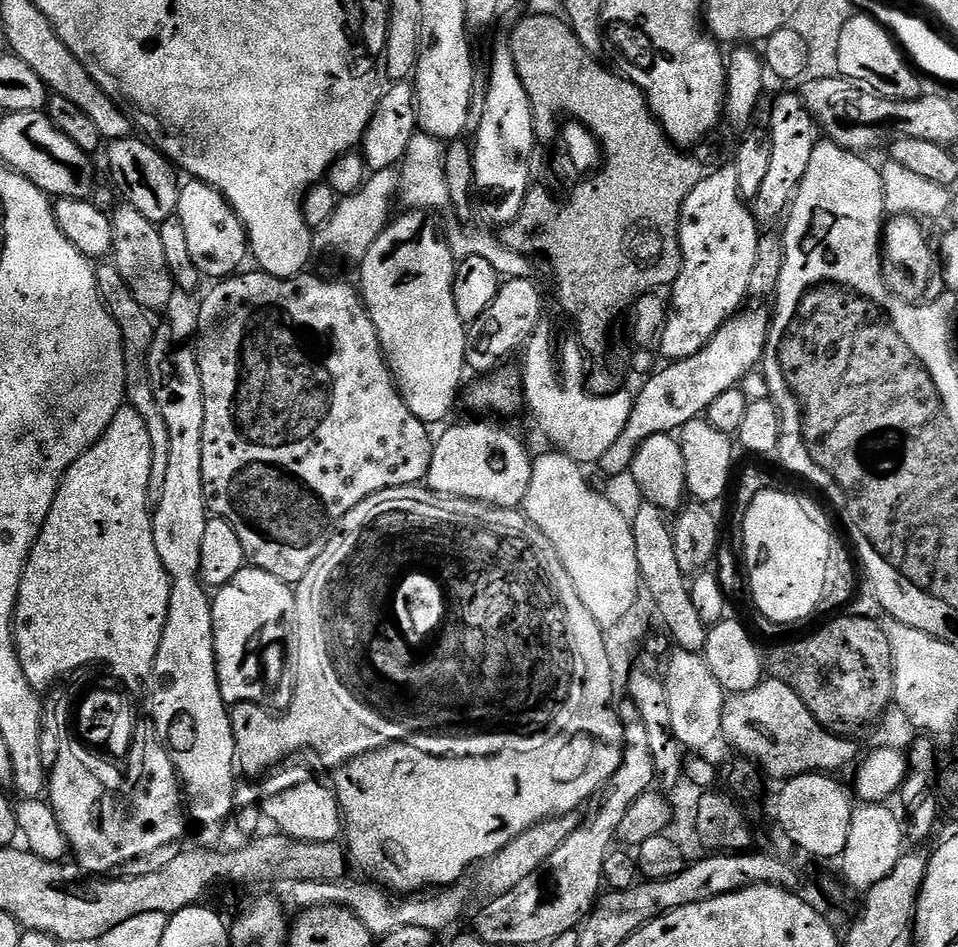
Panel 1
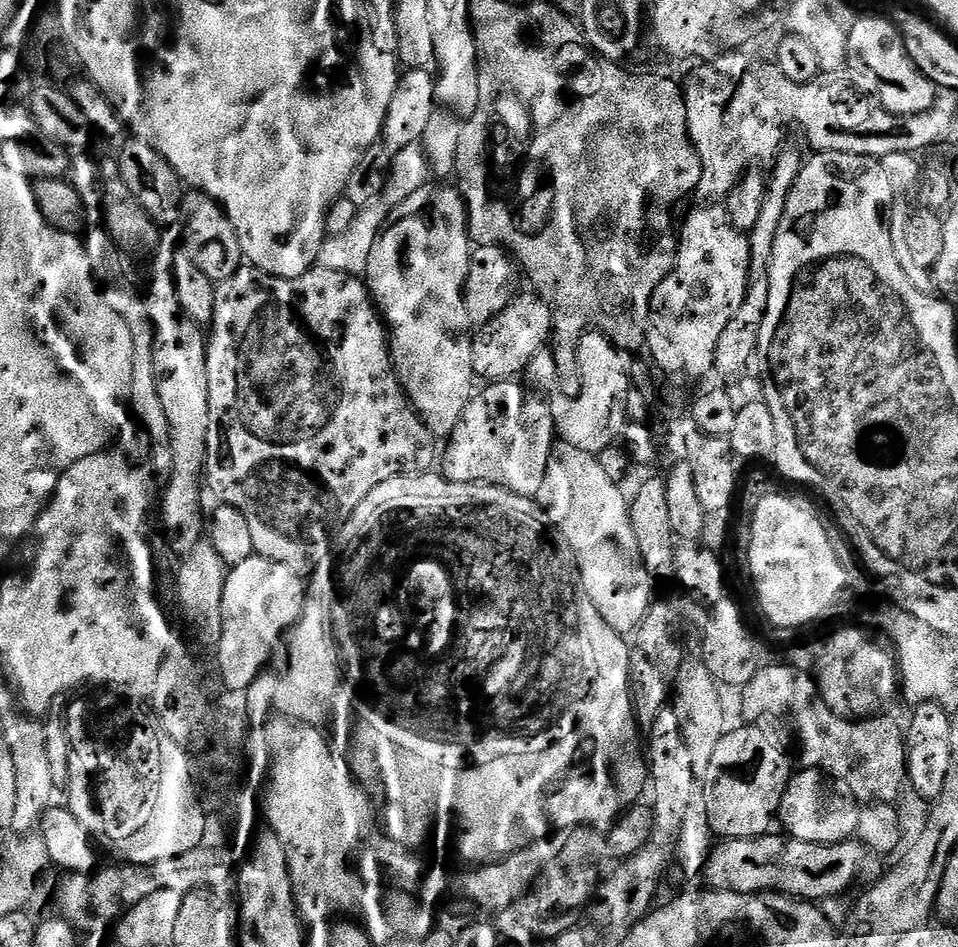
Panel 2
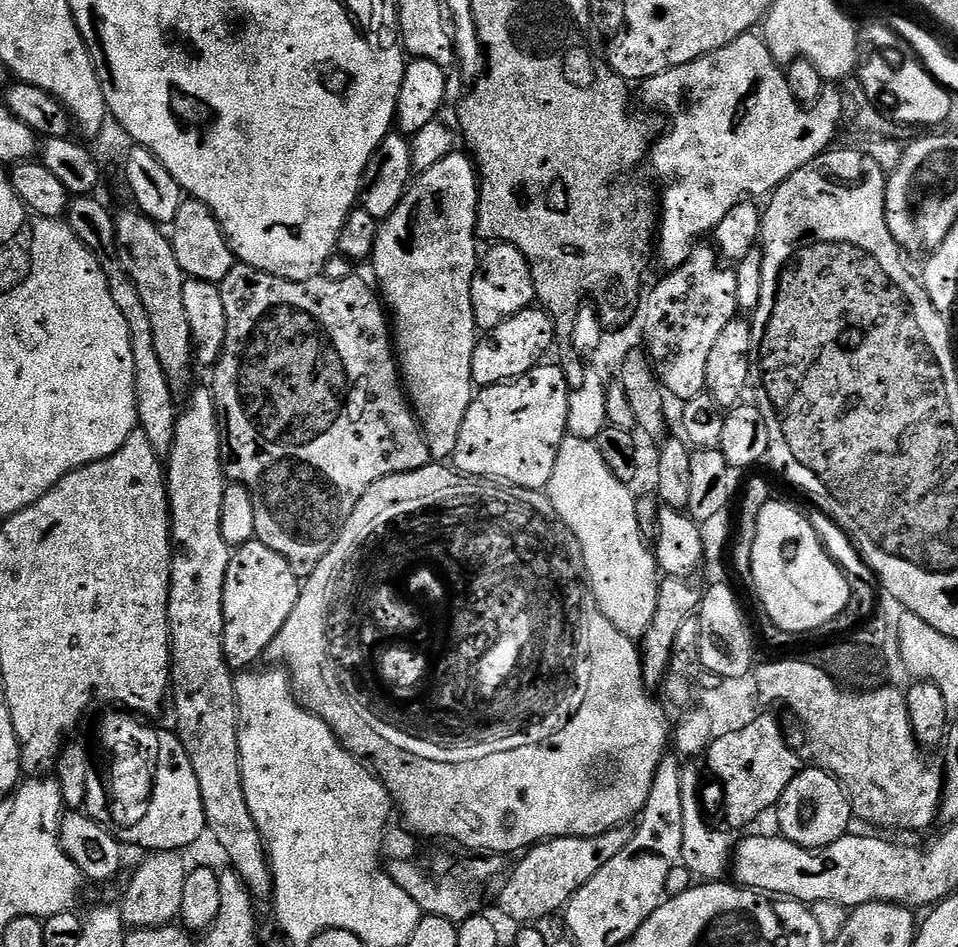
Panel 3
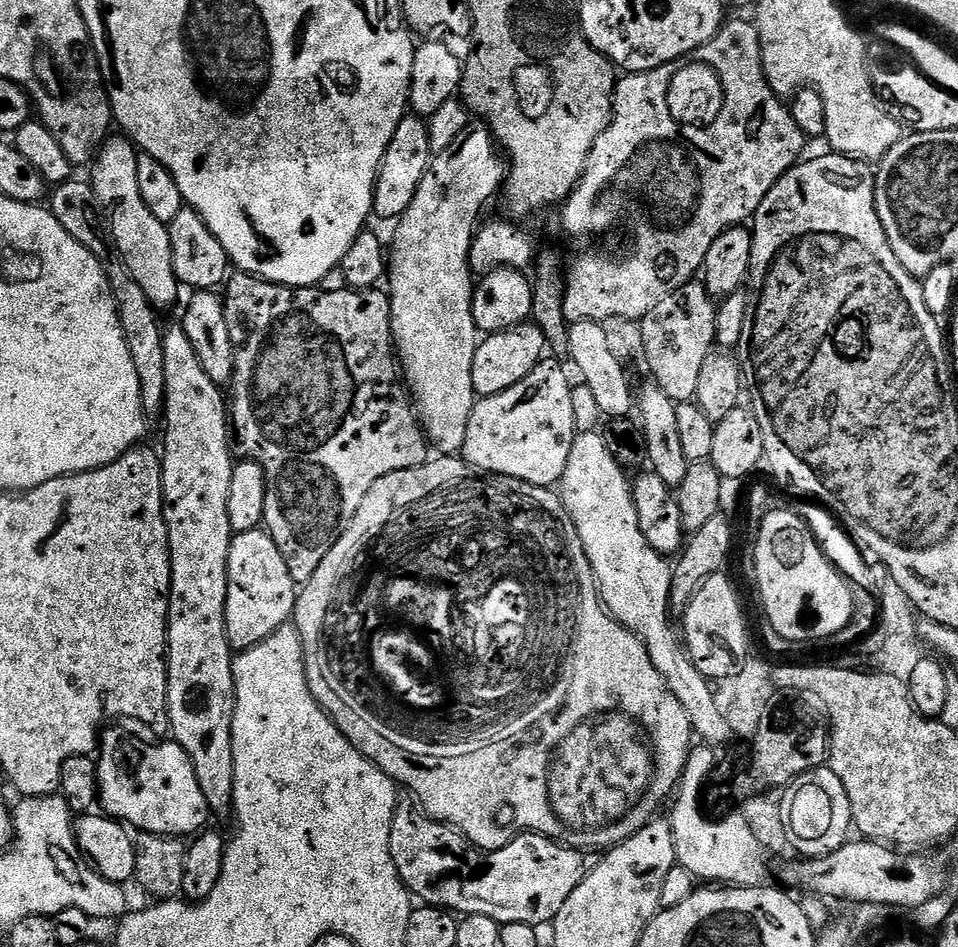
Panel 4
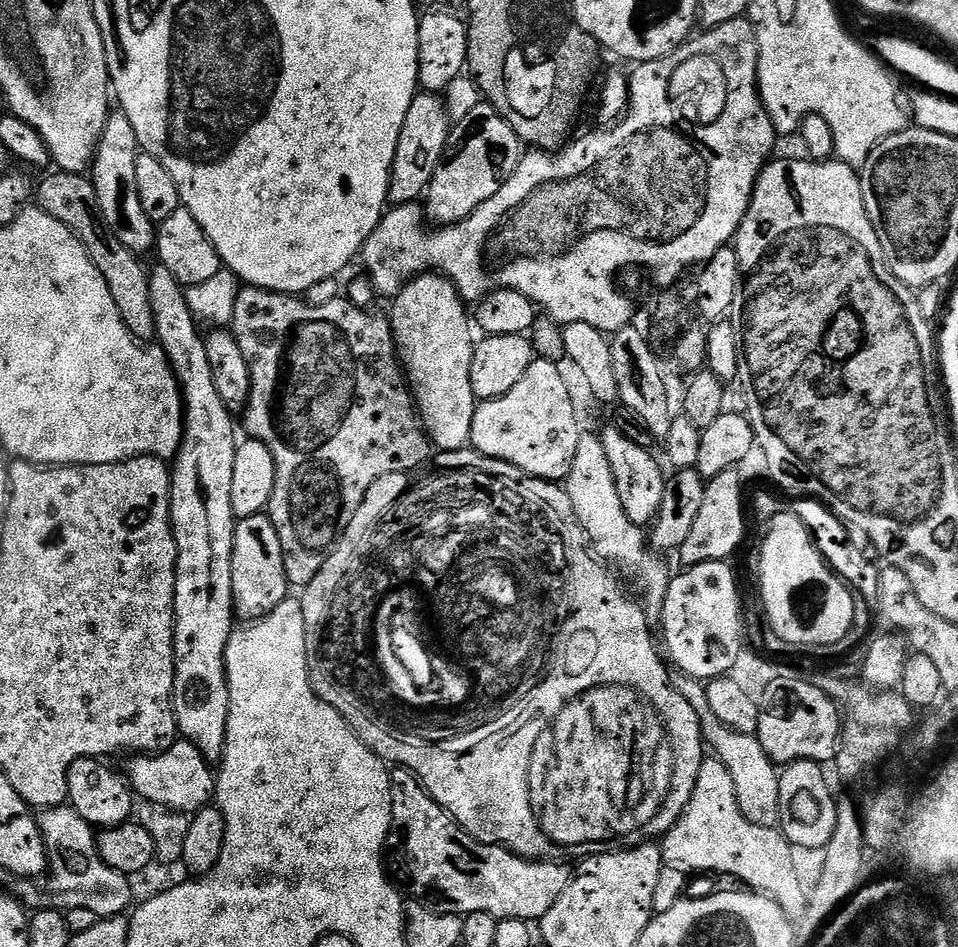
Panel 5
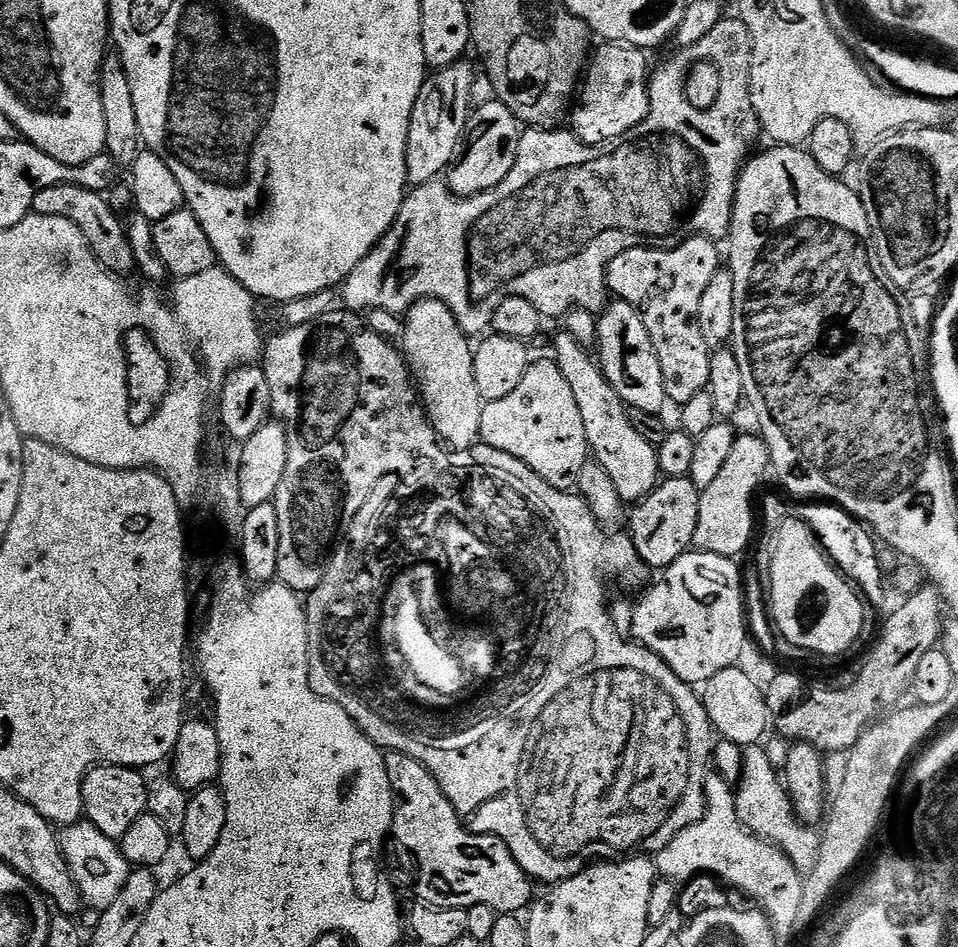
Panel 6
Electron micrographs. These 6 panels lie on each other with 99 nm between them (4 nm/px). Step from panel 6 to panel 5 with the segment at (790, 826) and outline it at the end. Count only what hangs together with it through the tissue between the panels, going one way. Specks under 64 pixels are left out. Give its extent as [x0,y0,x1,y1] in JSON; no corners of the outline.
[675,674,780,828]

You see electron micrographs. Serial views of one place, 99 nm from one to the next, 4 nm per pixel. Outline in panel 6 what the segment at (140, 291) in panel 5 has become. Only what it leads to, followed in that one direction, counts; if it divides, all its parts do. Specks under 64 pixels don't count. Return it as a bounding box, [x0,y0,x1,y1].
[32,184,135,274]

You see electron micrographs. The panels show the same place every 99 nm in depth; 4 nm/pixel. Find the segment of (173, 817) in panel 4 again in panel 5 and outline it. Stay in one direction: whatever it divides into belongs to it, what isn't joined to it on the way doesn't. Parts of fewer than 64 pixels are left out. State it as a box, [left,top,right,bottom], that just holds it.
[126,739,217,814]

